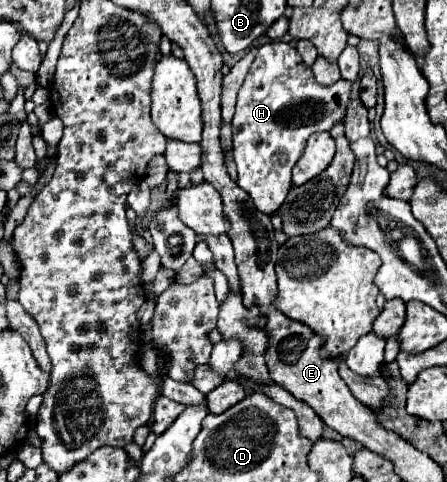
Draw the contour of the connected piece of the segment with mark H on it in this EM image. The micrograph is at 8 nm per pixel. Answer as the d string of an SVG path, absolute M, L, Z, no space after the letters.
M282 40L268 42L258 48L250 72L238 92L236 114L232 120L232 130L234 130L232 154L238 166L238 186L244 192L248 192L258 212L274 214L282 206L288 190L292 188L292 168L300 160L308 138L316 132L328 132L338 122L344 120L350 102L350 90L352 86L346 80L338 80L338 84L332 86L320 86L314 80L312 70L302 62L296 48L292 48Z

